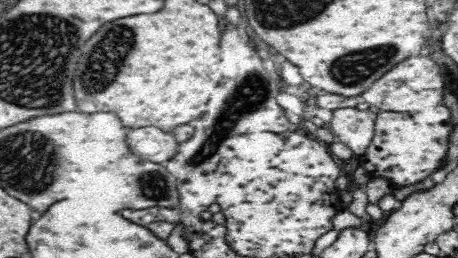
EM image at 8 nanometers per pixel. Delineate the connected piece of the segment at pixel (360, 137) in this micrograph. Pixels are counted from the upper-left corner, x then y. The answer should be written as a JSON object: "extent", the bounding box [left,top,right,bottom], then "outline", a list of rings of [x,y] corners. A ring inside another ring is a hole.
{"extent":[327,107,376,158],"outline":[[[355,107],[339,108],[331,112],[331,121],[327,128],[337,141],[354,152],[356,158],[361,157],[373,141],[376,115],[369,110]]]}

